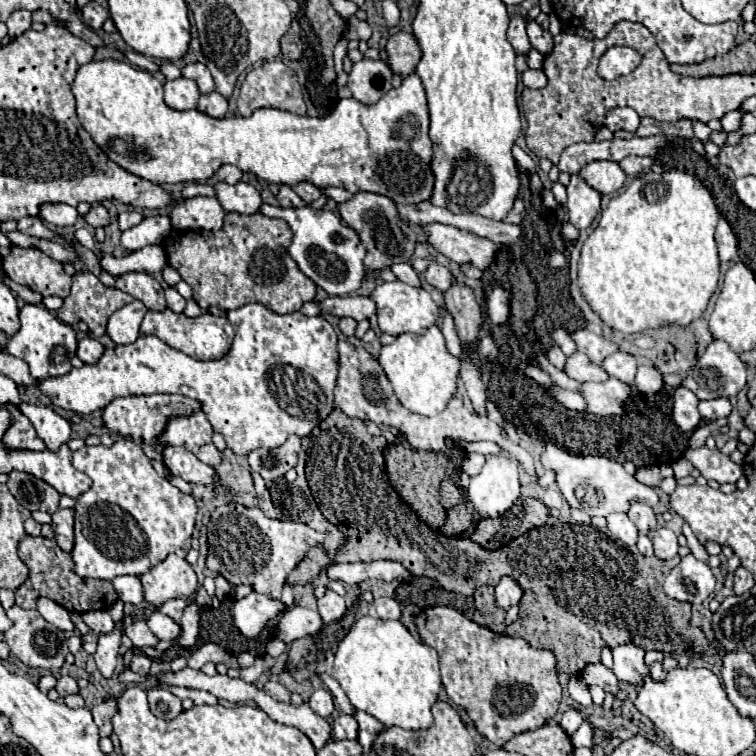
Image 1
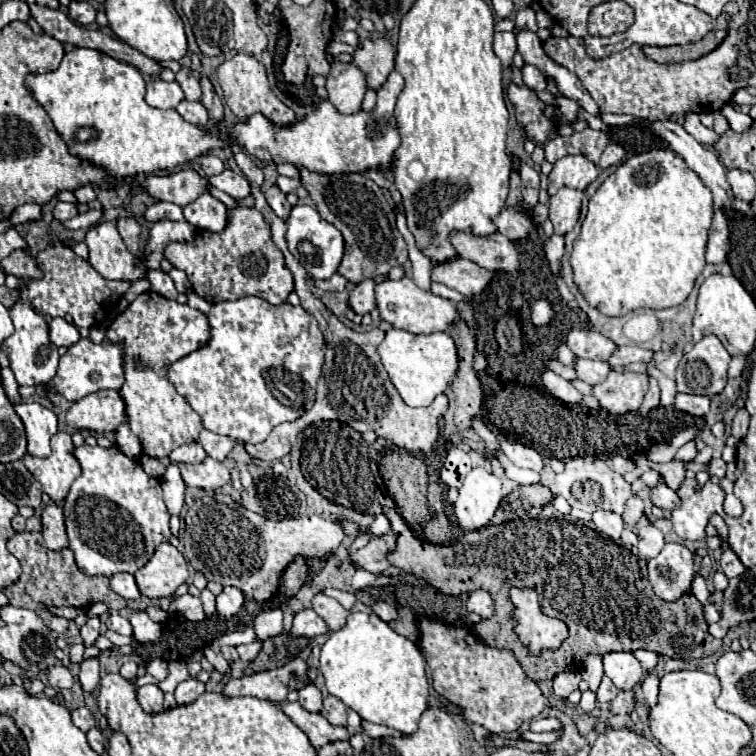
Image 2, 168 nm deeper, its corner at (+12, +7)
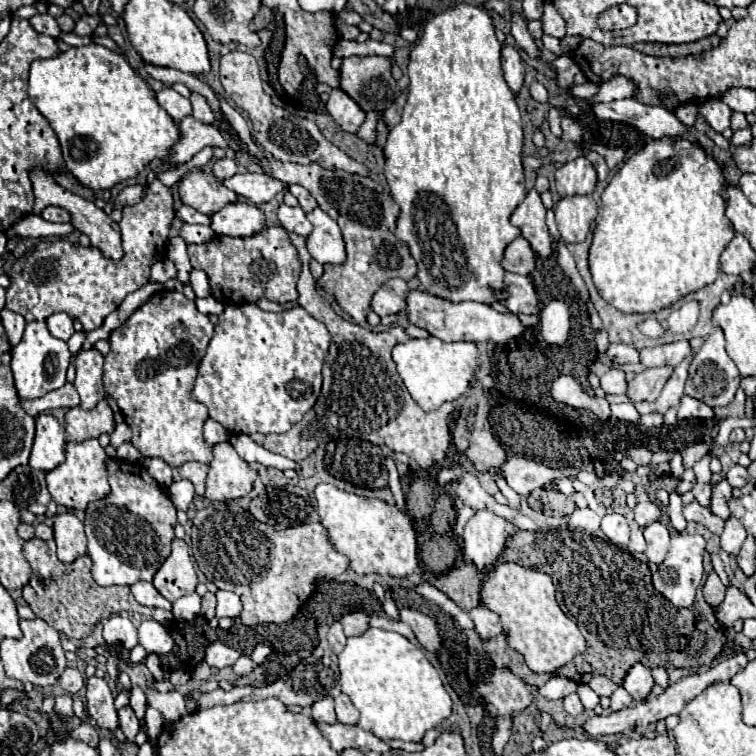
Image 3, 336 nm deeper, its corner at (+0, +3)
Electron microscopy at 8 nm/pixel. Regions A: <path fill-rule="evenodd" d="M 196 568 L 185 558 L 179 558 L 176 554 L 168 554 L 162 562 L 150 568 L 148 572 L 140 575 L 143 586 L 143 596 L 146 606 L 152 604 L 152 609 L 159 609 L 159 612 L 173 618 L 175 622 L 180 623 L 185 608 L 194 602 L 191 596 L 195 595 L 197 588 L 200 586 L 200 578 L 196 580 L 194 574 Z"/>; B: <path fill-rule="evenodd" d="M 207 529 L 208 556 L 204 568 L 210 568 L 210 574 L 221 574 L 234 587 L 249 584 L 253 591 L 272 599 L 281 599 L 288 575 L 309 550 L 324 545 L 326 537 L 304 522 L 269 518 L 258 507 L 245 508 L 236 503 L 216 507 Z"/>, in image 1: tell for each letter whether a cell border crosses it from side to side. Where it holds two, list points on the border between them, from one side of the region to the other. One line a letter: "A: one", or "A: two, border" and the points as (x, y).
A: two, border (190, 597), (183, 596), (168, 599), (159, 608)
B: one

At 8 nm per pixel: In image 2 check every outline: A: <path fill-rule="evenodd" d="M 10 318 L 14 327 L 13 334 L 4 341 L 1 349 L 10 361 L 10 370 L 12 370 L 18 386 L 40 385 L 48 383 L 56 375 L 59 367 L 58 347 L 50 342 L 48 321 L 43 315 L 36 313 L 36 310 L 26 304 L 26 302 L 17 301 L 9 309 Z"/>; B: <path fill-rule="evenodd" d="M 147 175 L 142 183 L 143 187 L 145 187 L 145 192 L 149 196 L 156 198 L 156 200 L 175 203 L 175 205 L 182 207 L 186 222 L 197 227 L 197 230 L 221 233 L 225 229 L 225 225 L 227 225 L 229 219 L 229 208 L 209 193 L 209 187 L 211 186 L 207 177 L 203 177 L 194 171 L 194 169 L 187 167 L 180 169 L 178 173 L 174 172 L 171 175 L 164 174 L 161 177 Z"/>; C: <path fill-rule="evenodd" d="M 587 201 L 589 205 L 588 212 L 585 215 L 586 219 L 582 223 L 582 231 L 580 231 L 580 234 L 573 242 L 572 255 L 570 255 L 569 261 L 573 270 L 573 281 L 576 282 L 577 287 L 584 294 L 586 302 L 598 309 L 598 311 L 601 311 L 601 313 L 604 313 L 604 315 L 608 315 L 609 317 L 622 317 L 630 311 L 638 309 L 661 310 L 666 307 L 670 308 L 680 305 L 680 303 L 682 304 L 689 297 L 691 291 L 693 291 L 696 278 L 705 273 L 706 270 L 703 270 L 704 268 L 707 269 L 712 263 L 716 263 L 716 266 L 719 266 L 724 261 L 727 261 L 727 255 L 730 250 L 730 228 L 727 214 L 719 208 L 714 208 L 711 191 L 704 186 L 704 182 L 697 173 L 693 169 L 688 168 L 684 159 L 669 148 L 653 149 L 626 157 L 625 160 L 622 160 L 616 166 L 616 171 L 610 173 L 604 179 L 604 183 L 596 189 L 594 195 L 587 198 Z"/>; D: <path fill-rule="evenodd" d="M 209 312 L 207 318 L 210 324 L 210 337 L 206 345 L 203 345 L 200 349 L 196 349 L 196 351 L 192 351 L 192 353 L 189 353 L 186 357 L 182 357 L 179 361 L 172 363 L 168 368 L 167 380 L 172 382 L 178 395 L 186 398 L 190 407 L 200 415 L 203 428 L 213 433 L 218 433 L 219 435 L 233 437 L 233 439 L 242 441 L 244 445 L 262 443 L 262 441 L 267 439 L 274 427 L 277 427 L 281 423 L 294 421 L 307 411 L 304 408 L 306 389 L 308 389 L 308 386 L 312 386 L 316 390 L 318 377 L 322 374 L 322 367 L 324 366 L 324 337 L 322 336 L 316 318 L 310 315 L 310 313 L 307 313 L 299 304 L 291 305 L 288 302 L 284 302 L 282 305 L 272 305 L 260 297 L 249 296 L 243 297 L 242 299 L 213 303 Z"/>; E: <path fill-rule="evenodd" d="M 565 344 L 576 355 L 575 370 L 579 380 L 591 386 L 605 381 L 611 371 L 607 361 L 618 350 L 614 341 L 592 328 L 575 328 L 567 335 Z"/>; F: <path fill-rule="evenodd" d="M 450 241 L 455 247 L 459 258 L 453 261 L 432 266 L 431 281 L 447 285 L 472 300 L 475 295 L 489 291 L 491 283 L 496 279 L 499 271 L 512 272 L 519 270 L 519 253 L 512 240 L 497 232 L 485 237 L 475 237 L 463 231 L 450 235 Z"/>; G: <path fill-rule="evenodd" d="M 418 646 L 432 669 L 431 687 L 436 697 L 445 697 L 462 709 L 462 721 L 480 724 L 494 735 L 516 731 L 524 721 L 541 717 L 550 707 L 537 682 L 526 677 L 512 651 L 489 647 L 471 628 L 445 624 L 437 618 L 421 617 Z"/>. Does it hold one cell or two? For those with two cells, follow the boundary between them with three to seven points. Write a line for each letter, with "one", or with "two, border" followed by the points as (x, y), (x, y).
A: one
B: two, border (208, 193), (200, 194), (193, 201), (182, 207)
C: two, border (715, 208), (704, 252), (704, 260), (708, 265)
D: one
E: two, border (577, 358), (583, 357), (593, 360), (604, 360), (606, 362)
F: two, border (459, 258), (468, 258), (485, 268), (491, 269), (496, 274)
G: one

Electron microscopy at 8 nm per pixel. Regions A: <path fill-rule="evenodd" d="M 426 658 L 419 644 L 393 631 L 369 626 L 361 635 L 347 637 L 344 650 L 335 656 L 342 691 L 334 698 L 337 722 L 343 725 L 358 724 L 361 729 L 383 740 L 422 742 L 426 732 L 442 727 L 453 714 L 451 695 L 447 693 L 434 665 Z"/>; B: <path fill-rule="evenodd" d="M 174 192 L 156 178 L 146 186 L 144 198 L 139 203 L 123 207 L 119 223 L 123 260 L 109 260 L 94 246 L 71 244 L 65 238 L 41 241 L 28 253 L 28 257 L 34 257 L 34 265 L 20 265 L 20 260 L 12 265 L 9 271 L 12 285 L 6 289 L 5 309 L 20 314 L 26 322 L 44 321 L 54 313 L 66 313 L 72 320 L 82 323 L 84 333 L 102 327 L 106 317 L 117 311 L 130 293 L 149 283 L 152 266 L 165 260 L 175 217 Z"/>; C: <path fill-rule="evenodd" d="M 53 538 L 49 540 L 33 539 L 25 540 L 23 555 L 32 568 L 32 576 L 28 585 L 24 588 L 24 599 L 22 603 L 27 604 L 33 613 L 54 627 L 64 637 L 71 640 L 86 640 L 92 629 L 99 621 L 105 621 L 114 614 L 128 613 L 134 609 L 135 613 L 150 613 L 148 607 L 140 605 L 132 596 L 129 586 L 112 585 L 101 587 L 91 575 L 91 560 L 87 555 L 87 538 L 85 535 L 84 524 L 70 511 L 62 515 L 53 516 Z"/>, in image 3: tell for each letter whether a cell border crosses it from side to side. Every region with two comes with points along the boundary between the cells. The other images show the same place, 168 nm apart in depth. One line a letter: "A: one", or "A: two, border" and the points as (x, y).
A: two, border (342, 693), (349, 698), (359, 712), (358, 723)
B: one
C: two, border (54, 538), (56, 555), (63, 562), (69, 563), (77, 556), (86, 554)

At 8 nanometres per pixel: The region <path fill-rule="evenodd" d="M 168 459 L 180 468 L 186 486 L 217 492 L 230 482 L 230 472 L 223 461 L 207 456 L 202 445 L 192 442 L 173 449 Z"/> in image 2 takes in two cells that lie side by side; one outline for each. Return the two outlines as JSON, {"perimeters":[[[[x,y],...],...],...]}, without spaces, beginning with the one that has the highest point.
{"perimeters":[[[[197,442],[180,445],[168,455],[168,459],[172,464],[198,464],[204,461],[205,457],[207,457],[206,451]]],[[[207,456],[198,464],[177,464],[186,486],[217,492],[230,482],[230,472],[223,461]]]]}

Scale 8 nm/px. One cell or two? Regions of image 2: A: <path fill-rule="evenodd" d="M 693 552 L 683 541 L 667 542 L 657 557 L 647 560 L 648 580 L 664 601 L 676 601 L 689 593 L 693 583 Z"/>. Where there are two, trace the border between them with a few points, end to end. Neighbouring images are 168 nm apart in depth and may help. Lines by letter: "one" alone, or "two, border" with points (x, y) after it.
A: one

